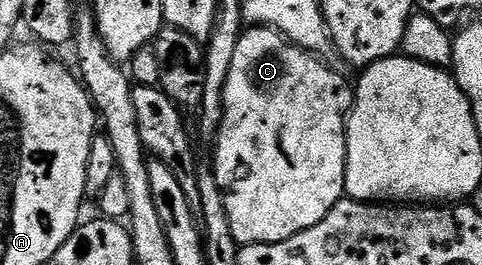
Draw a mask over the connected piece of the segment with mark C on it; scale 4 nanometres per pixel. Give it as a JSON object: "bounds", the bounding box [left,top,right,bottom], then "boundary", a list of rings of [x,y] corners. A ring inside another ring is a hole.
{"bounds":[214,25,354,245],"boundary":[[[252,25],[241,34],[238,41],[238,49],[234,49],[234,61],[230,61],[230,73],[224,82],[224,116],[220,122],[220,132],[216,134],[214,146],[216,146],[216,184],[220,186],[220,192],[224,194],[226,205],[226,217],[230,221],[230,233],[237,244],[247,245],[249,243],[281,243],[322,221],[334,205],[345,198],[344,174],[346,173],[346,120],[348,112],[352,110],[354,98],[354,87],[347,83],[332,67],[327,67],[321,56],[313,55],[302,47],[296,46],[290,40],[284,38],[279,31],[273,27]]]}

